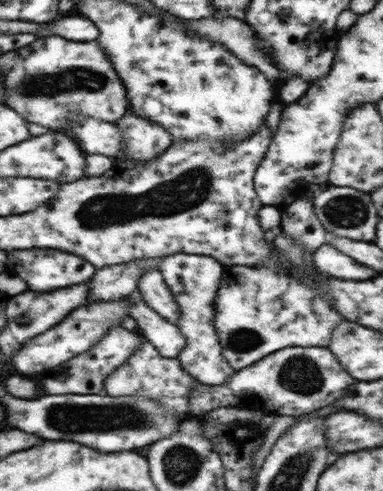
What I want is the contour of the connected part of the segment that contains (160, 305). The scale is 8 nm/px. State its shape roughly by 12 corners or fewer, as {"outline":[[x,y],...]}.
{"outline":[[147,269],[136,296],[179,324],[179,306],[159,270]]}

